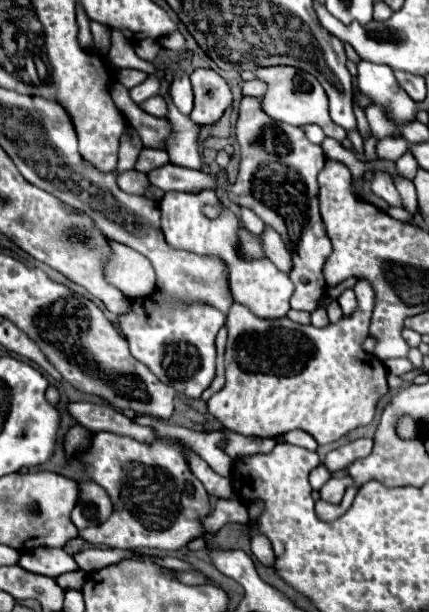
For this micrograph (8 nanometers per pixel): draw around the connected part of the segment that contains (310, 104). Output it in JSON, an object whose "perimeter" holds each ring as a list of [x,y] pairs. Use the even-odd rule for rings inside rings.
{"perimeter":[[[272,66],[272,68],[262,68],[256,72],[260,80],[268,84],[266,96],[262,98],[262,110],[272,116],[274,120],[292,124],[292,126],[304,126],[304,124],[318,124],[326,136],[342,142],[346,138],[346,130],[342,130],[338,124],[332,122],[328,114],[328,98],[326,92],[322,90],[320,82],[312,76],[306,74],[304,70],[292,68],[292,66]]]}

